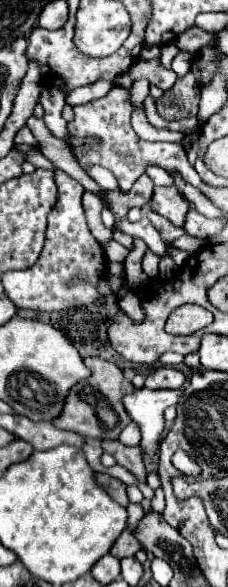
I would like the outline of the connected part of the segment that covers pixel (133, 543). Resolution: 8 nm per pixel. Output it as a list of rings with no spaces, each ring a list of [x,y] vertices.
[[[124,529],[124,531],[120,533],[120,537],[118,537],[118,541],[114,541],[110,553],[112,553],[114,557],[118,557],[118,559],[124,559],[124,557],[134,557],[138,549],[140,549],[138,539],[132,535],[132,531]]]

